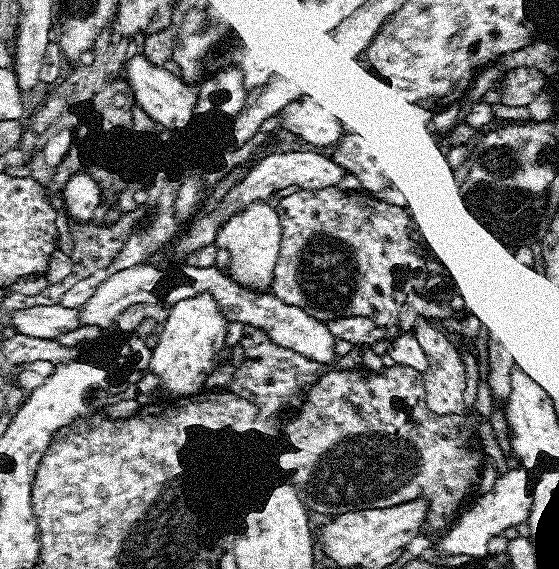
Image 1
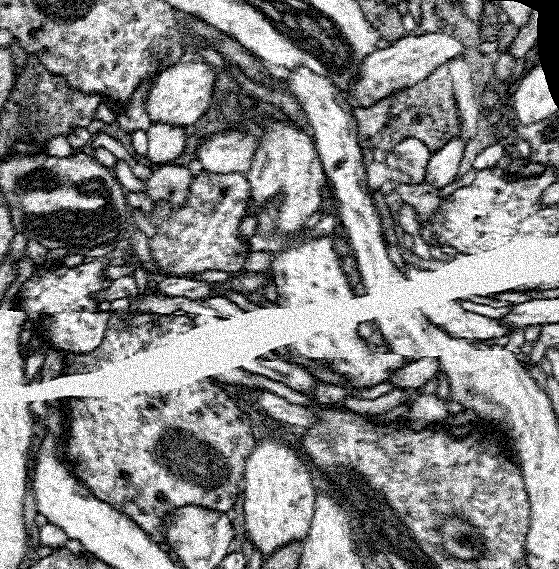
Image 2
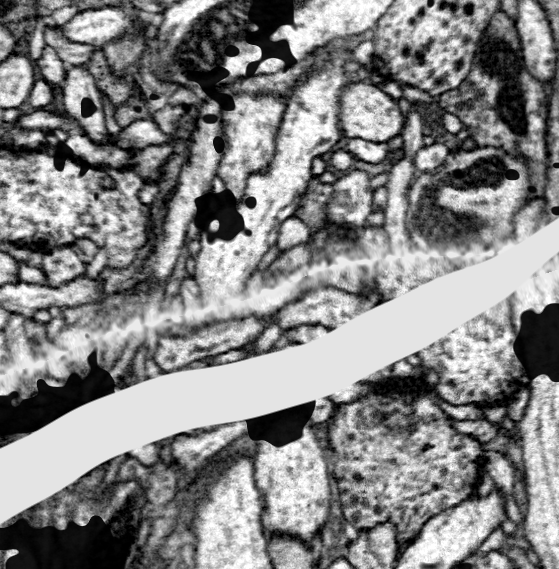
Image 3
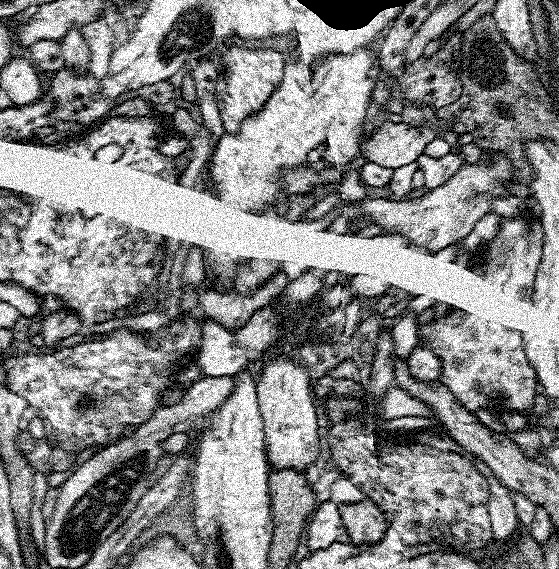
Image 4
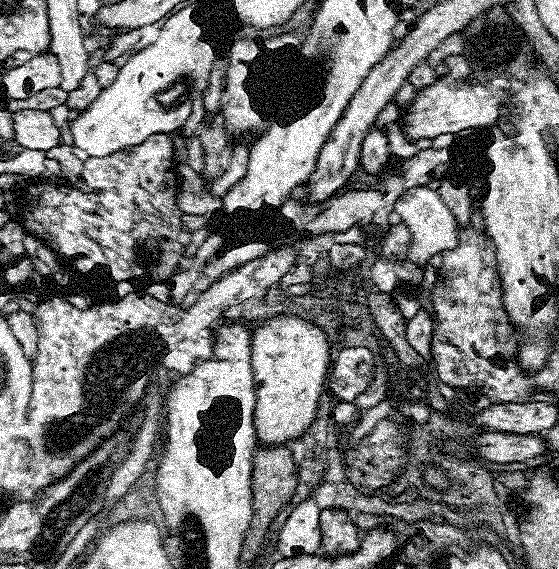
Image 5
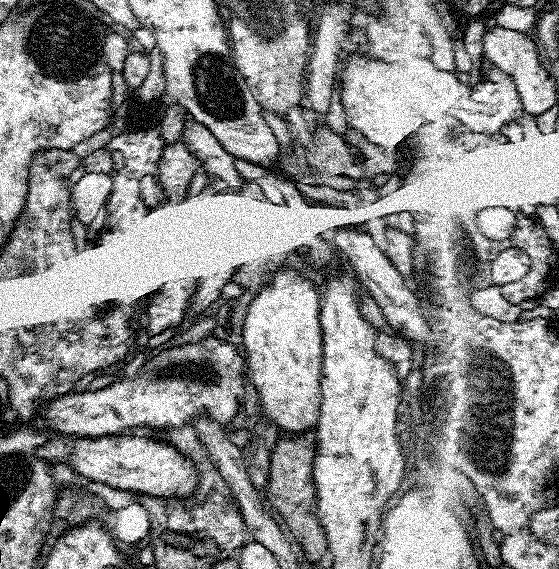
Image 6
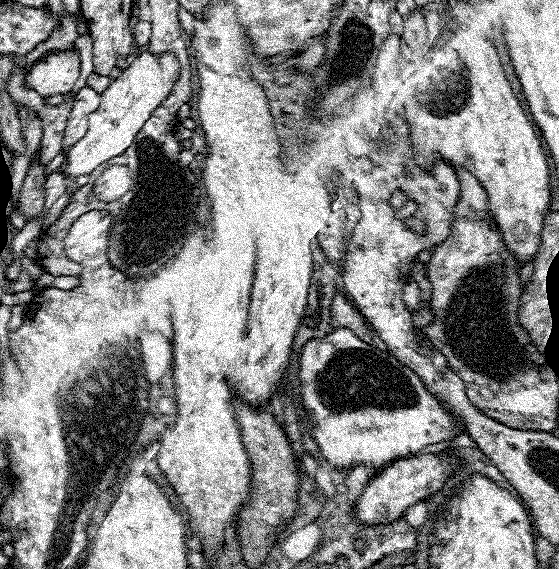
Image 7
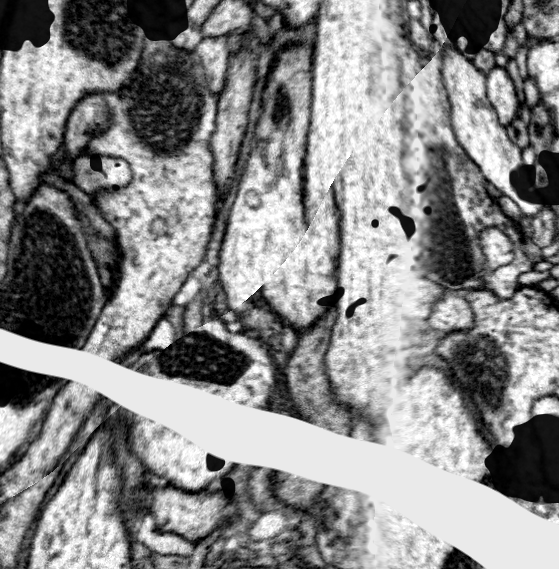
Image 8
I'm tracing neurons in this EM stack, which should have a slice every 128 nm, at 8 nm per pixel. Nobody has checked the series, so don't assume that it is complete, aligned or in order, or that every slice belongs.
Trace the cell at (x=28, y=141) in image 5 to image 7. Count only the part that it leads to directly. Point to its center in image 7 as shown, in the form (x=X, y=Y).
(x=86, y=101)

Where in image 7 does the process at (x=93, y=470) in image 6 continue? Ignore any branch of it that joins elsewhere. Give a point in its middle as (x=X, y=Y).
(x=404, y=484)

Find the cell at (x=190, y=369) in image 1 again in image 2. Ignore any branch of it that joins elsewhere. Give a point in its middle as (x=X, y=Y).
(x=315, y=291)

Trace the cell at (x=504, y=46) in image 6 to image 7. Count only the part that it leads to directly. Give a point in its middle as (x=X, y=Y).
(x=59, y=73)

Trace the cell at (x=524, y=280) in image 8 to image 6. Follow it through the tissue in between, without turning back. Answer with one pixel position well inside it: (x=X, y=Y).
(x=491, y=302)

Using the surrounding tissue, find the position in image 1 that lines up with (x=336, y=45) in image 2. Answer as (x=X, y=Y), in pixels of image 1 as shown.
(x=193, y=60)

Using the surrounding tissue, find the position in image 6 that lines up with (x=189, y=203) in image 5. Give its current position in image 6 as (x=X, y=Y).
(x=403, y=215)

